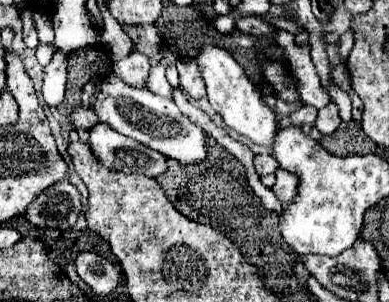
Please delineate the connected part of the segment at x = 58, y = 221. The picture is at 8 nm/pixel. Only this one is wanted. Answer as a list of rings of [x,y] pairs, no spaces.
[[[59,181],[39,193],[29,211],[25,213],[27,221],[37,227],[49,229],[71,229],[81,215],[81,195],[75,185],[69,181]]]

